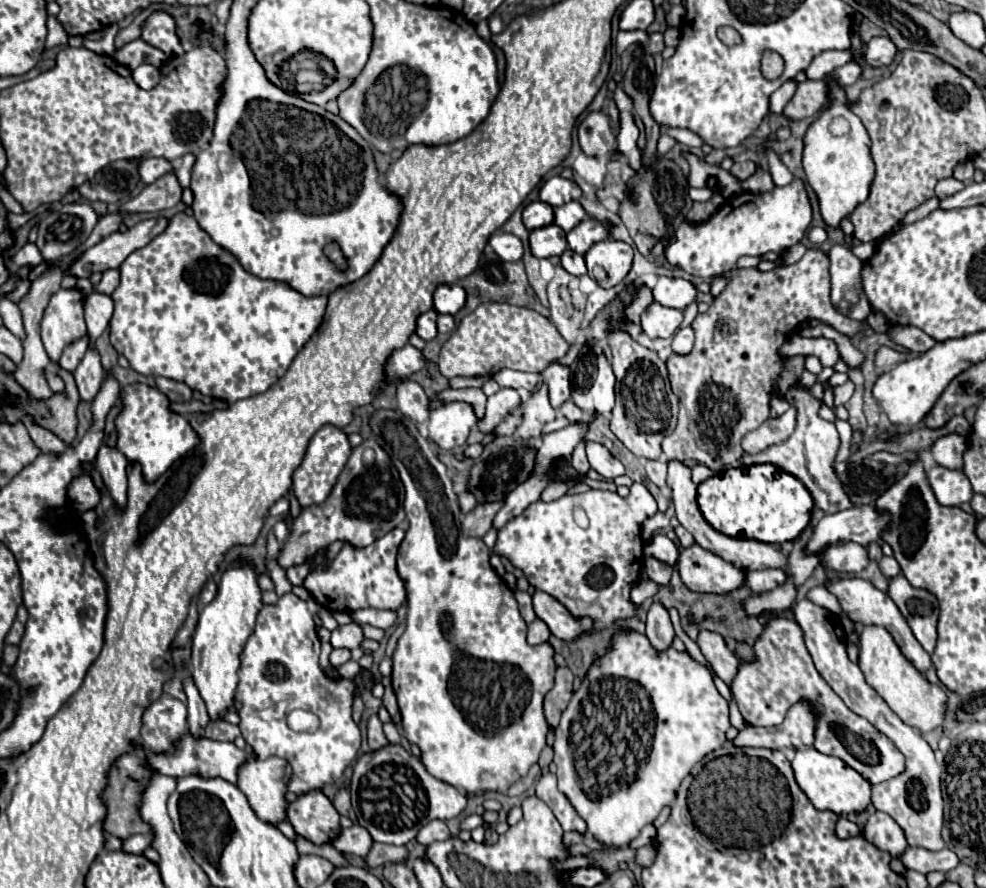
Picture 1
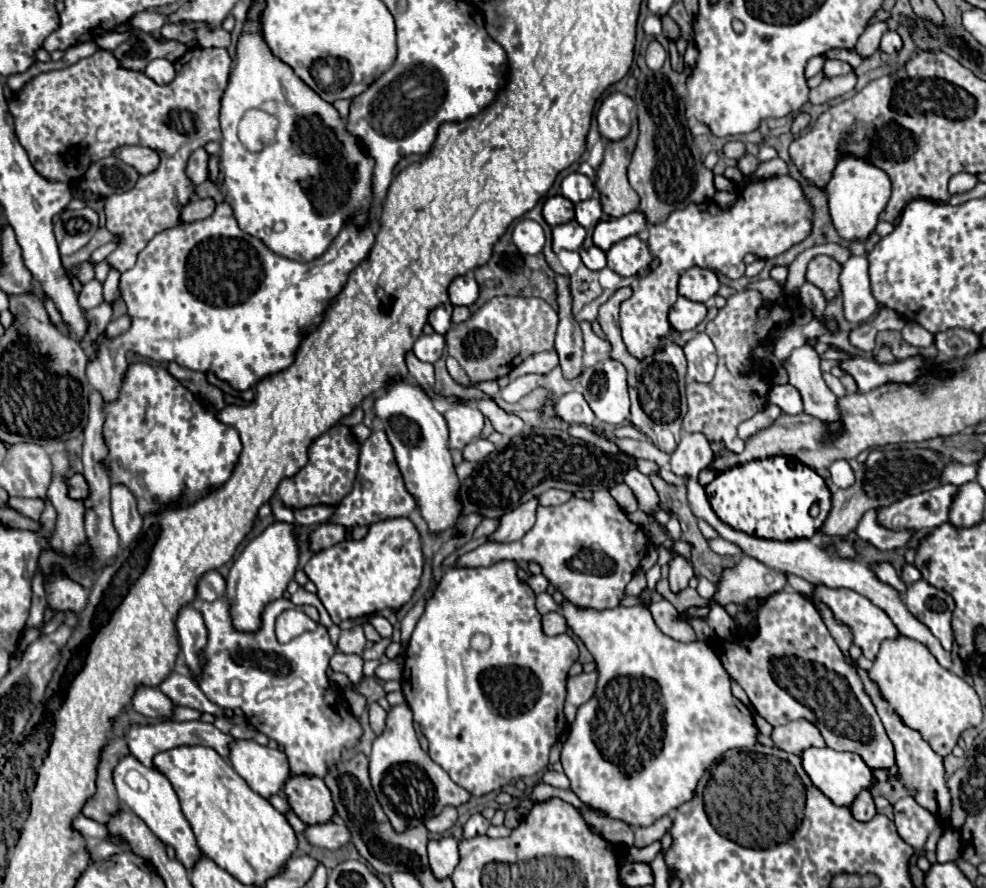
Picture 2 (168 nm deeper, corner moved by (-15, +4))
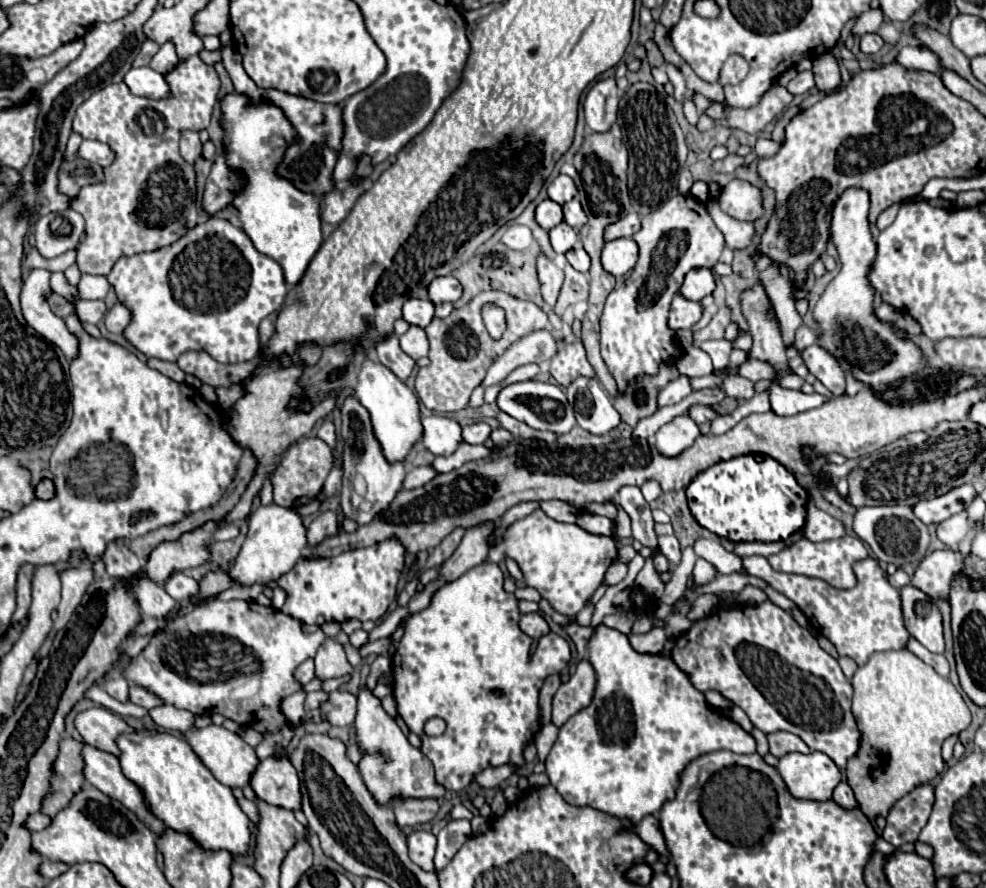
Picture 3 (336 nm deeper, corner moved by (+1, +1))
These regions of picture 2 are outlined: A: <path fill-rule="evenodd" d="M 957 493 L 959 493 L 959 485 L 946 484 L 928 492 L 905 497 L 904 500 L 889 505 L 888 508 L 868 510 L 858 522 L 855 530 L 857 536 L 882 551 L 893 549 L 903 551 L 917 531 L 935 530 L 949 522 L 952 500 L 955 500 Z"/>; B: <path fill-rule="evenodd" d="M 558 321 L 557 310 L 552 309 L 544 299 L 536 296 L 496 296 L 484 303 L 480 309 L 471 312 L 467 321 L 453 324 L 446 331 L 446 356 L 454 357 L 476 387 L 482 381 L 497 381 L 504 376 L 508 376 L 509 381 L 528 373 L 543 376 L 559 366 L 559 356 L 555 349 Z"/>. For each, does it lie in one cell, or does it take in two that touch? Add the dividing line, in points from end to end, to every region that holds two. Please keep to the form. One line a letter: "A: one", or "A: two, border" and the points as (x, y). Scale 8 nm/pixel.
A: two, border (876, 509), (878, 520), (889, 528), (900, 529), (908, 527), (917, 530)
B: two, border (554, 348), (533, 352), (506, 375)

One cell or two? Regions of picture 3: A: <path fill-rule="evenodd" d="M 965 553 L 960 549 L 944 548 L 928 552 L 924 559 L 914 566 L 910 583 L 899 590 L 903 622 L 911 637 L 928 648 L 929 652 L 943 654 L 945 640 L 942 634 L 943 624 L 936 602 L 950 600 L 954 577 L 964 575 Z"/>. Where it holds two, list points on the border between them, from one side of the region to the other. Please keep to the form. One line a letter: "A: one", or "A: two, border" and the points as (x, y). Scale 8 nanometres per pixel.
A: two, border (910, 582), (915, 587), (921, 589), (935, 603)

